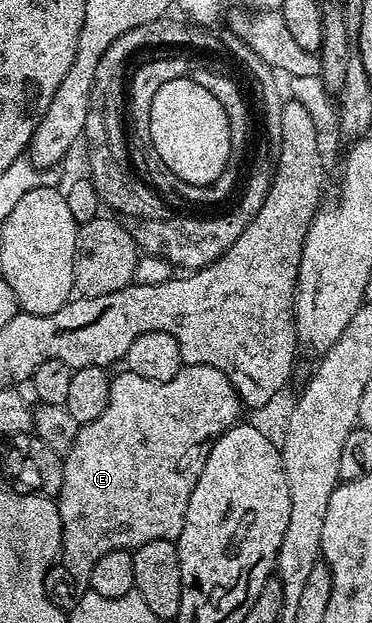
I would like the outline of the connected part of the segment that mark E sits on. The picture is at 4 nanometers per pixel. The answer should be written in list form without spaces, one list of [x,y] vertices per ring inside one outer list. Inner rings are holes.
[[[187,364],[179,370],[176,378],[168,382],[152,382],[148,378],[140,378],[140,374],[132,374],[125,370],[119,372],[119,376],[115,375],[111,379],[108,404],[104,406],[104,412],[100,414],[100,418],[81,425],[76,434],[76,440],[62,456],[62,485],[56,497],[62,527],[60,564],[63,564],[67,574],[82,586],[89,585],[92,566],[96,566],[96,562],[100,562],[100,558],[104,558],[104,554],[112,550],[133,550],[157,540],[177,541],[180,530],[184,530],[184,514],[188,510],[188,498],[192,498],[192,490],[196,490],[196,478],[200,478],[200,470],[204,470],[207,445],[239,423],[241,416],[238,415],[244,412],[243,402],[236,394],[232,382],[228,382],[228,378],[212,366]]]

